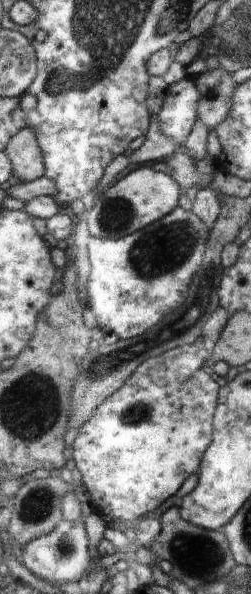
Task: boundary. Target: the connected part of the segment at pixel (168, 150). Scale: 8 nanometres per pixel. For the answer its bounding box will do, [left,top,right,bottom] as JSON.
[128,115,178,165]

